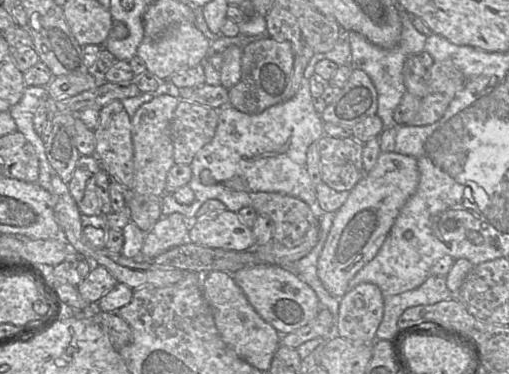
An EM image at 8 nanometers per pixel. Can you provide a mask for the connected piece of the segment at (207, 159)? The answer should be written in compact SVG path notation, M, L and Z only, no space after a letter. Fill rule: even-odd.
M341 31L334 48L326 53L315 54L304 71L296 94L284 103L273 105L259 114L247 114L232 105L219 109L219 120L213 139L194 157L190 167L192 177L188 186L195 195L193 203L179 203L173 194L161 197L163 216L180 213L194 220L198 209L210 199L220 200L228 210L237 213L250 206L250 194L254 192L283 193L305 202L316 209L316 192L306 168L308 147L324 134L323 120L313 105L310 78L320 60L330 60L338 66L353 65L346 31Z

